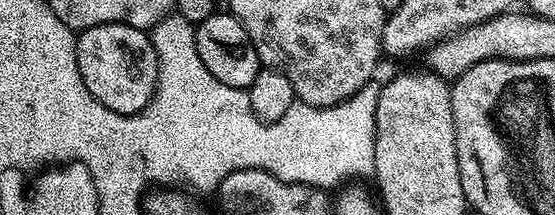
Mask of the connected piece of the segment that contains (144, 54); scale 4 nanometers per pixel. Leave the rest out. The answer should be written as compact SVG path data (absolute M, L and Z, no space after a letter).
M124 23L88 27L77 34L74 50L84 87L88 87L91 95L104 103L108 111L131 117L154 97L158 89L158 52L147 30Z

